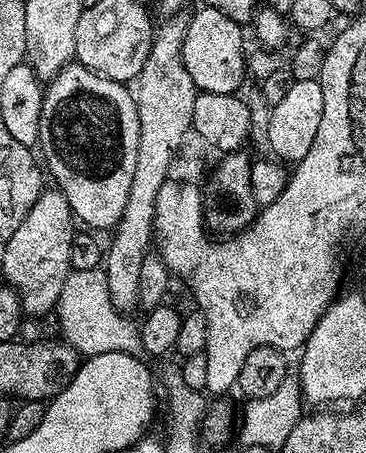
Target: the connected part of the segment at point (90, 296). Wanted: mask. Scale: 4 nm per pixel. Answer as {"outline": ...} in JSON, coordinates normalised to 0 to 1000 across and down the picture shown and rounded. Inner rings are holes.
{"outline":[[[281,594],[246,600],[199,596],[186,605],[180,627],[169,627],[169,653],[158,653],[148,702],[164,709],[161,744],[194,764],[210,784],[249,786],[279,777],[344,777],[374,786],[393,781],[374,713],[344,709],[342,695],[325,693],[311,671],[301,671],[301,636],[290,636]]]}

